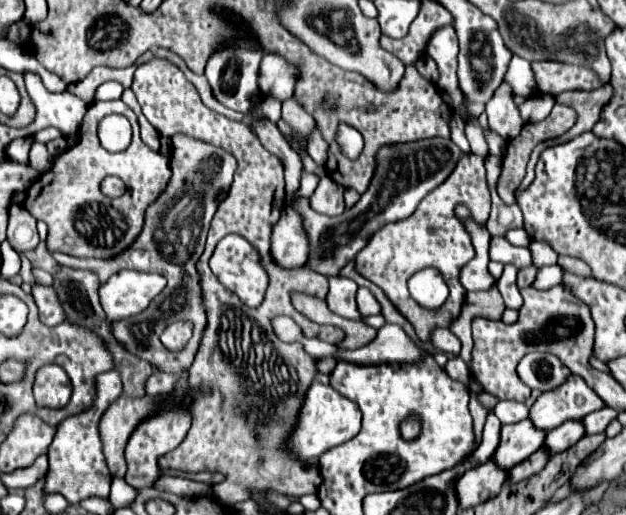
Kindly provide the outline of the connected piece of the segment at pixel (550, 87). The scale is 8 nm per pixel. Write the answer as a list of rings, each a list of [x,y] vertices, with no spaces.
[[[535,61],[531,63],[537,91],[557,96],[565,91],[591,91],[601,86],[595,72],[590,69],[567,65],[556,61]]]

